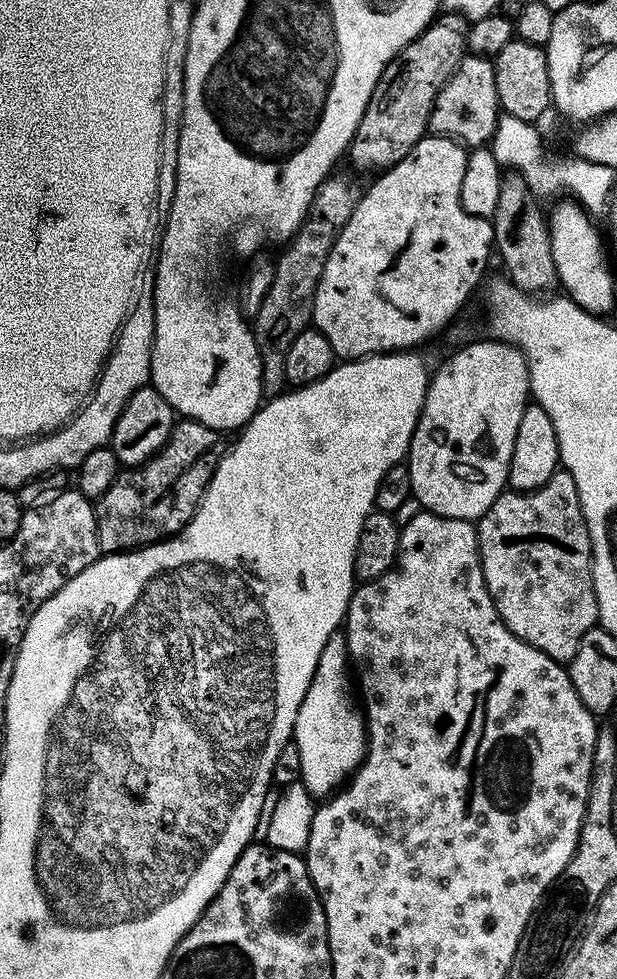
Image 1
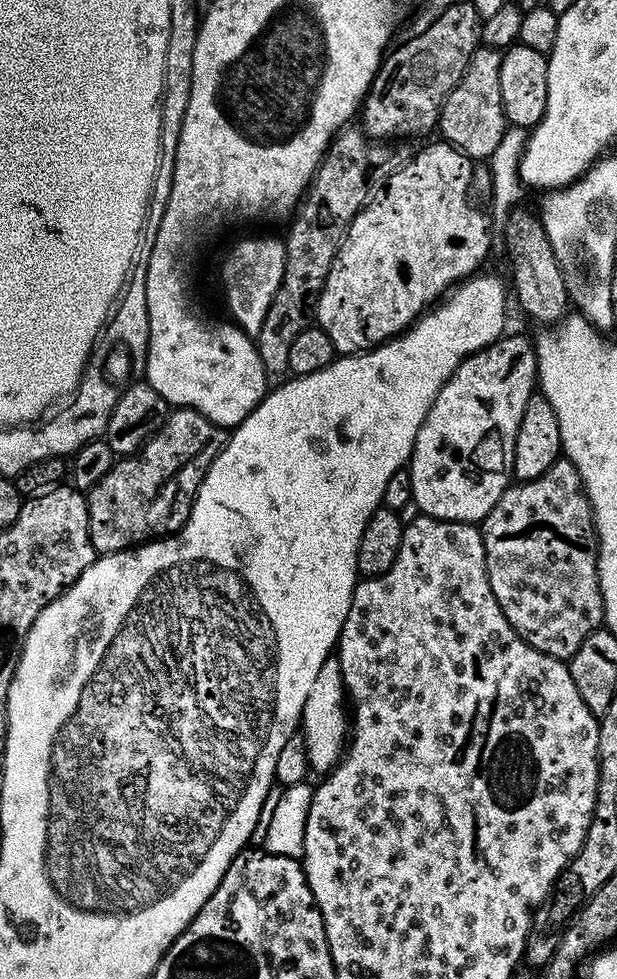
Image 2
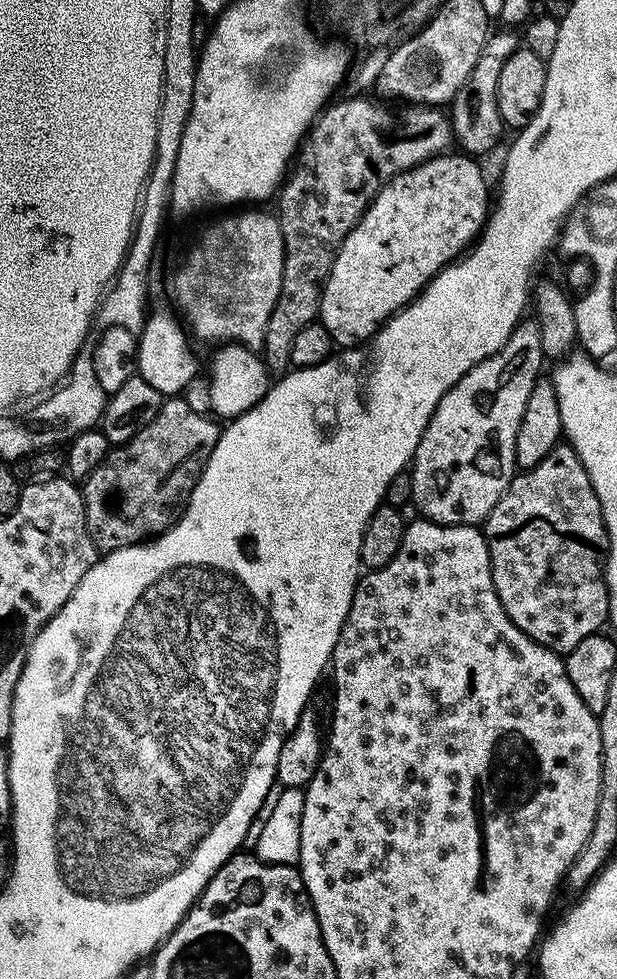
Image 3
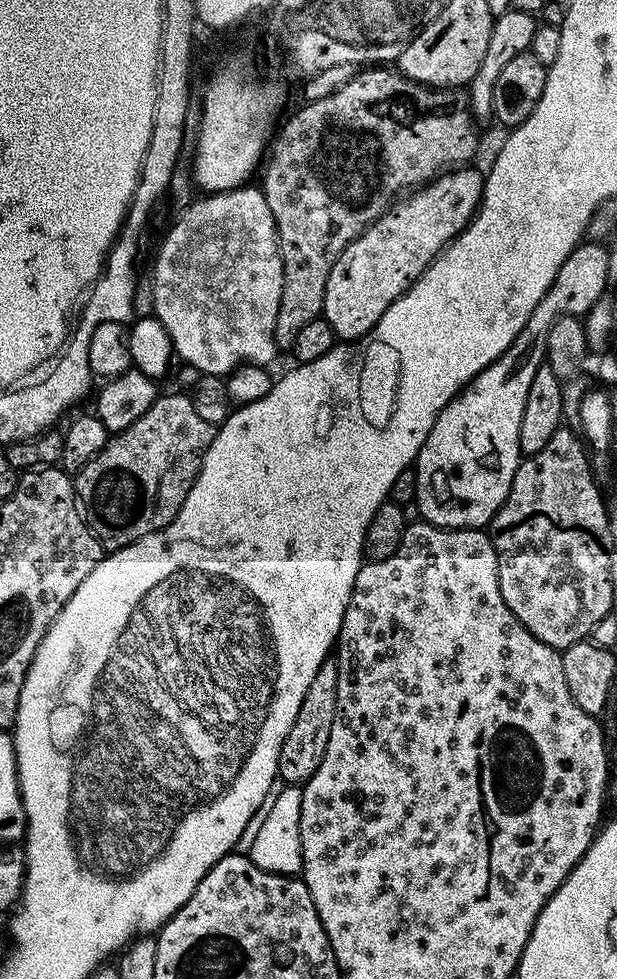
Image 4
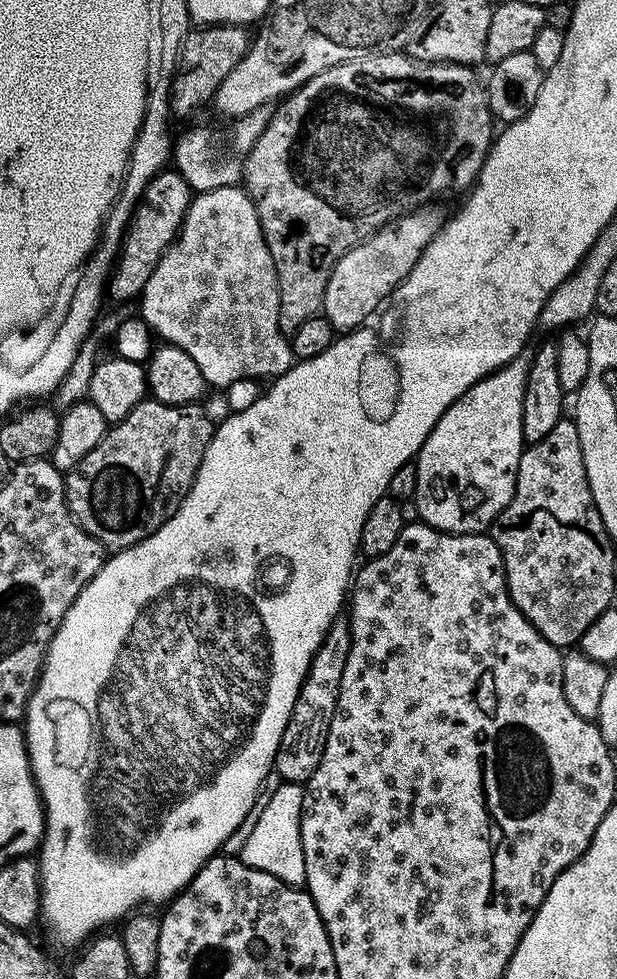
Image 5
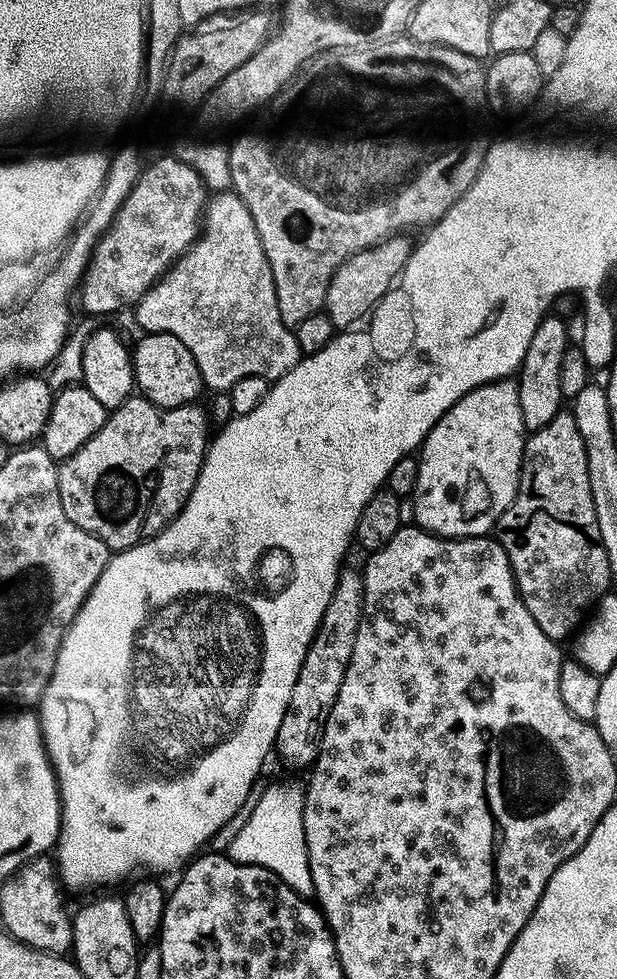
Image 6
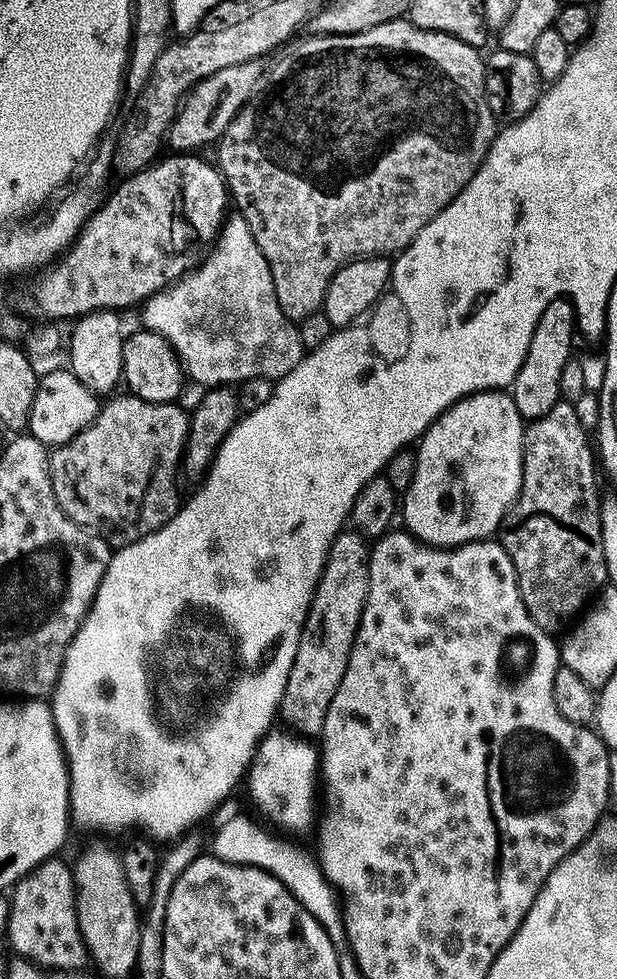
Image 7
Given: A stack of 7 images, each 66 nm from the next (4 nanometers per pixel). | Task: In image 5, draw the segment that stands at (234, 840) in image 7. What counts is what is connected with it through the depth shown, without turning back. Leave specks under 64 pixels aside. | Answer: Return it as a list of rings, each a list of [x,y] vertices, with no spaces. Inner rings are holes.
[[[277,783],[272,797],[255,813],[248,837],[238,851],[238,859],[246,866],[262,870],[266,874],[274,874],[282,882],[293,886],[304,884],[306,878],[306,858],[302,854],[302,834],[300,833],[300,819],[302,818],[303,784]]]

